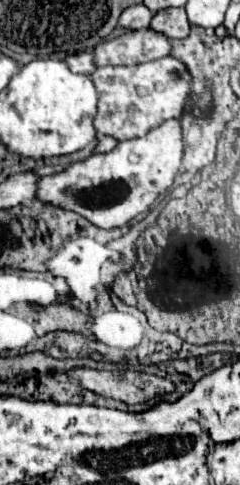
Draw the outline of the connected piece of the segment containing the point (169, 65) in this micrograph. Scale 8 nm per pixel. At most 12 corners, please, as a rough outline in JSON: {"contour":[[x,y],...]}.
{"contour":[[173,57],[99,67],[97,133],[137,139],[181,117],[191,91]]}

